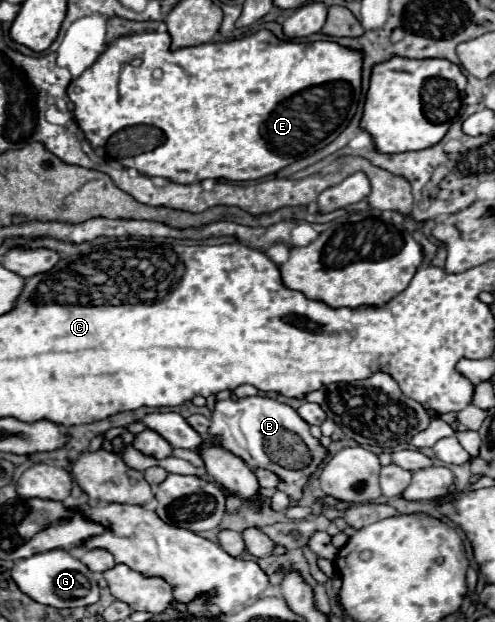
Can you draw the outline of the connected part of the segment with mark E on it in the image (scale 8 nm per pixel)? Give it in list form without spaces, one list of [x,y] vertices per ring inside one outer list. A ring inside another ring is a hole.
[[[259,31],[255,35],[237,39],[237,41],[225,41],[225,43],[205,43],[199,47],[185,47],[171,51],[169,49],[169,35],[167,33],[139,33],[139,35],[129,35],[129,37],[119,37],[113,41],[101,55],[99,59],[83,71],[81,77],[73,79],[69,89],[67,89],[69,101],[73,103],[73,117],[77,127],[81,129],[85,141],[93,147],[93,151],[103,157],[103,159],[117,159],[123,163],[123,167],[135,167],[139,173],[147,177],[165,177],[173,183],[179,185],[189,185],[189,183],[201,183],[203,179],[225,179],[225,181],[253,181],[261,179],[265,175],[277,173],[279,169],[291,165],[293,161],[315,153],[317,149],[329,145],[347,125],[353,113],[357,111],[359,99],[361,99],[361,53],[345,49],[333,41],[317,41],[317,43],[291,43],[291,41],[279,41],[275,35],[269,31]],[[167,67],[179,69],[173,71],[173,75],[165,75]],[[153,71],[161,71],[161,77],[155,79]],[[139,125],[151,127],[151,129],[161,129],[165,133],[165,141],[161,145],[145,145],[145,129],[135,129]]]

